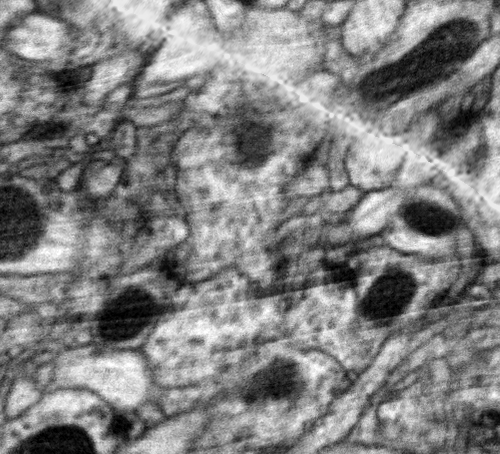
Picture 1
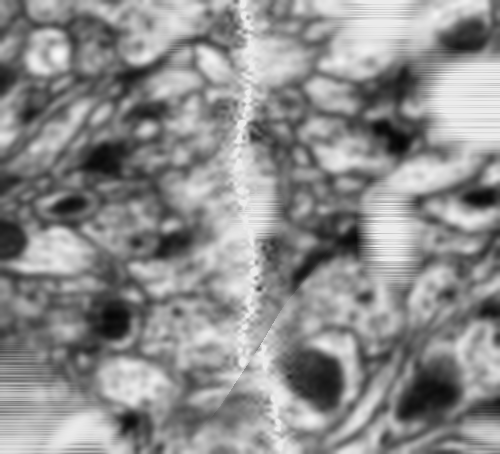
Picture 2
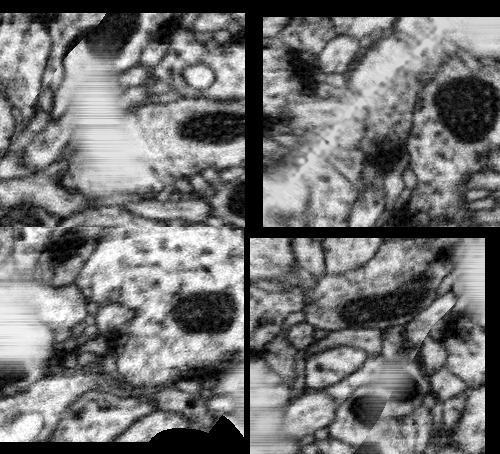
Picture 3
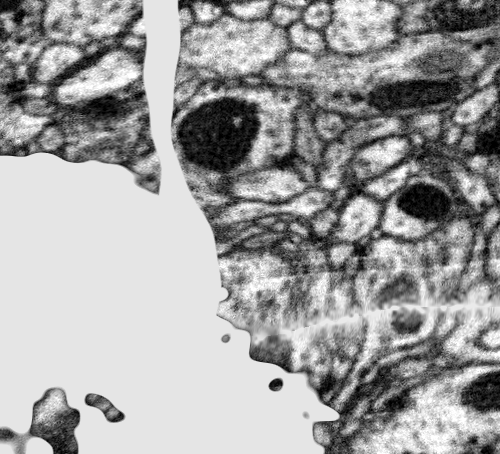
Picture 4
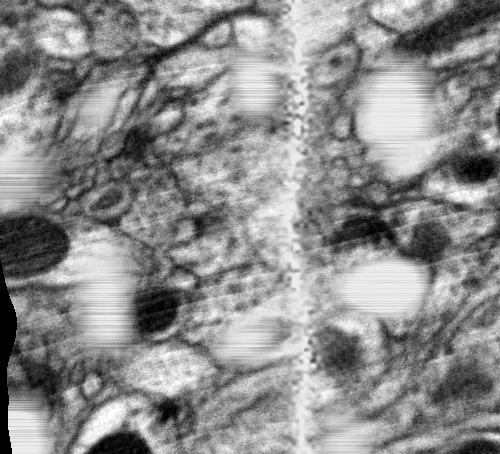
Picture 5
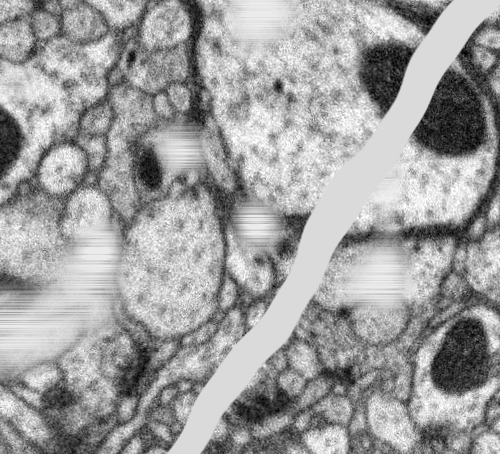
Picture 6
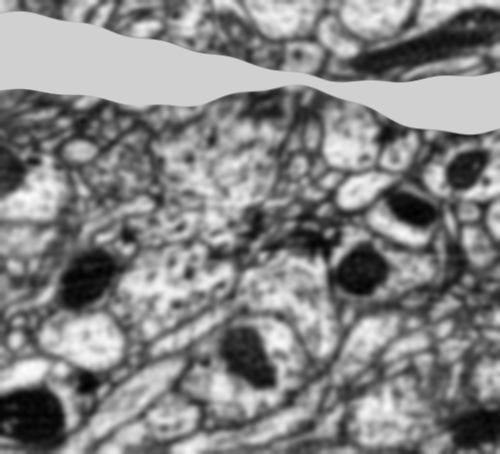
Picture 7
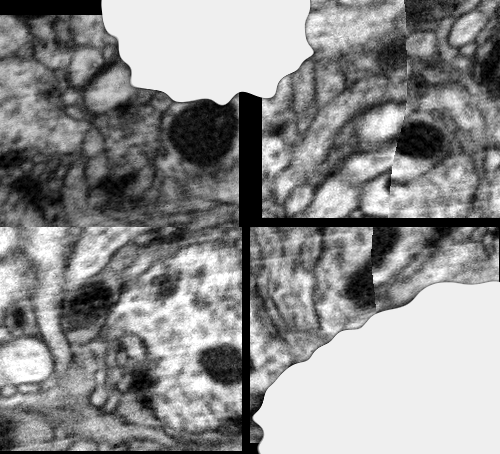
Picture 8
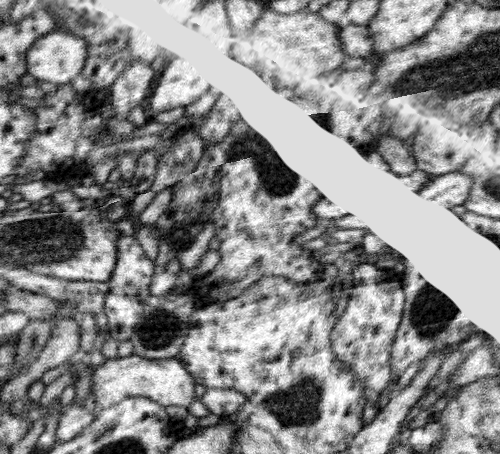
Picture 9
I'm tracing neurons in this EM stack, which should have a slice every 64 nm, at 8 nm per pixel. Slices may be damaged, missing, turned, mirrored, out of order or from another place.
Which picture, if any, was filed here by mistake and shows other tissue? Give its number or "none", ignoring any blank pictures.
6

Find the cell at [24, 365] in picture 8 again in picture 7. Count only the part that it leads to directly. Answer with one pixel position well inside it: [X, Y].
[91, 339]

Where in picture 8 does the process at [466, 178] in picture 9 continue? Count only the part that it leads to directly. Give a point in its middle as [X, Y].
[334, 199]

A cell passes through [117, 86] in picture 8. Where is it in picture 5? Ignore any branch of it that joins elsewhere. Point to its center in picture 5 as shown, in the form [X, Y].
[197, 63]

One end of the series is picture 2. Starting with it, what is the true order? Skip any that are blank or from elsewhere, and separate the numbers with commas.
2, 5, 7, 1, 9, 3, 4, 8

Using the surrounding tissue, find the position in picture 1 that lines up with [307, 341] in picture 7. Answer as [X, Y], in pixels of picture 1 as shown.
[345, 363]

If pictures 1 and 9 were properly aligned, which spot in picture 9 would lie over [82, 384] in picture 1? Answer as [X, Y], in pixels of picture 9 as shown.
[133, 394]

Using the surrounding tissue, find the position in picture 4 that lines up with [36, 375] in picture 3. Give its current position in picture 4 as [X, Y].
[70, 449]

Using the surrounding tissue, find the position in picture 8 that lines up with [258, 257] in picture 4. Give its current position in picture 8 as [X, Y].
[221, 249]

